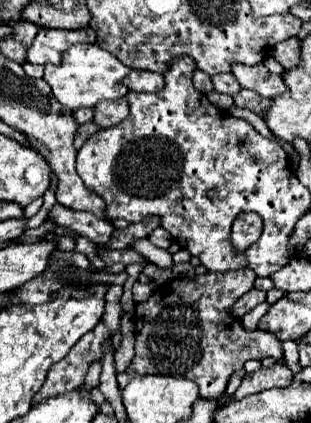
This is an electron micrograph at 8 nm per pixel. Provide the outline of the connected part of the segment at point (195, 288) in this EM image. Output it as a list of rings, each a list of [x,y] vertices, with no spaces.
[[[252,269],[206,273],[196,279],[176,277],[170,283],[158,287],[148,301],[138,303],[134,311],[136,327],[136,357],[132,365],[118,375],[118,387],[124,389],[130,379],[144,373],[184,377],[198,383],[200,399],[220,401],[228,377],[242,369],[250,359],[272,357],[280,361],[284,357],[282,341],[268,331],[246,331],[238,317],[232,317],[228,309],[254,287],[256,273]]]

